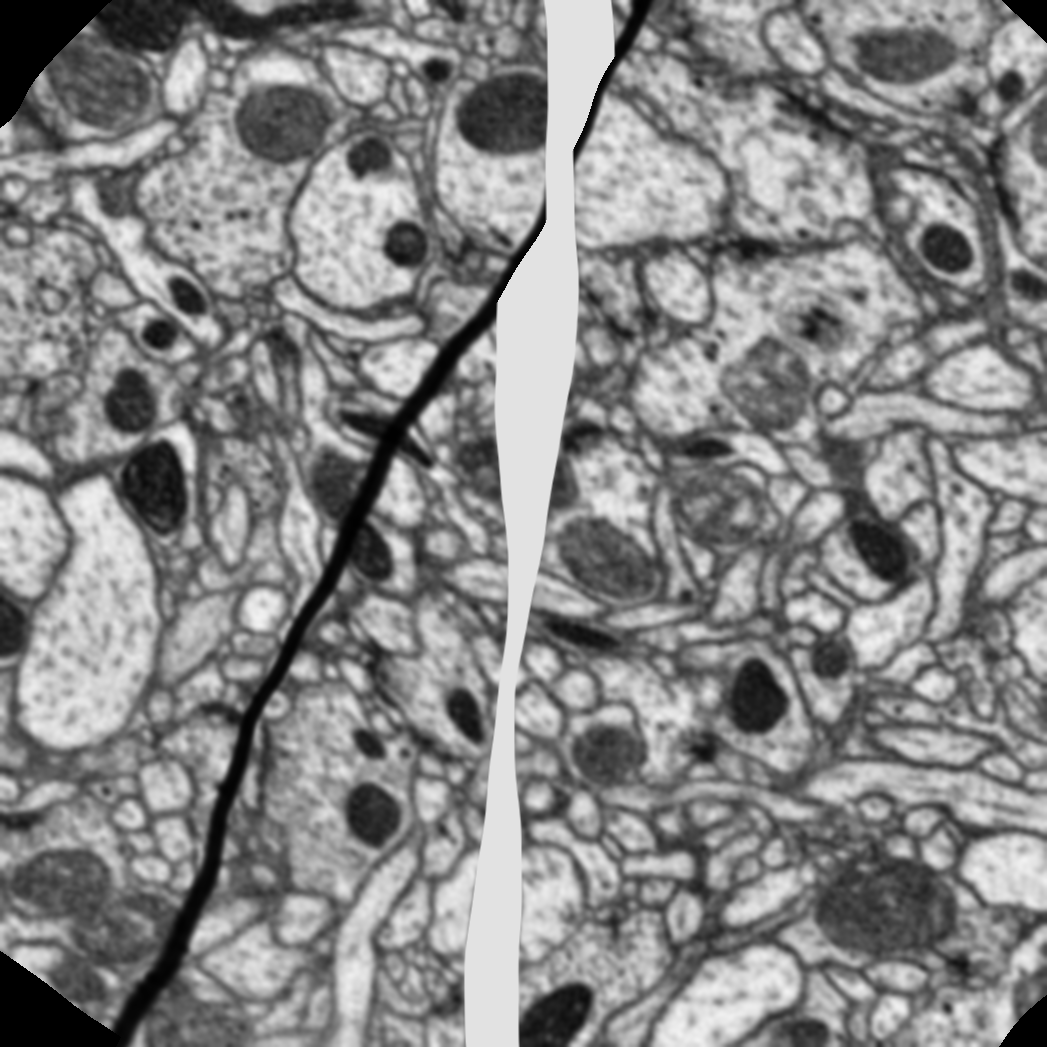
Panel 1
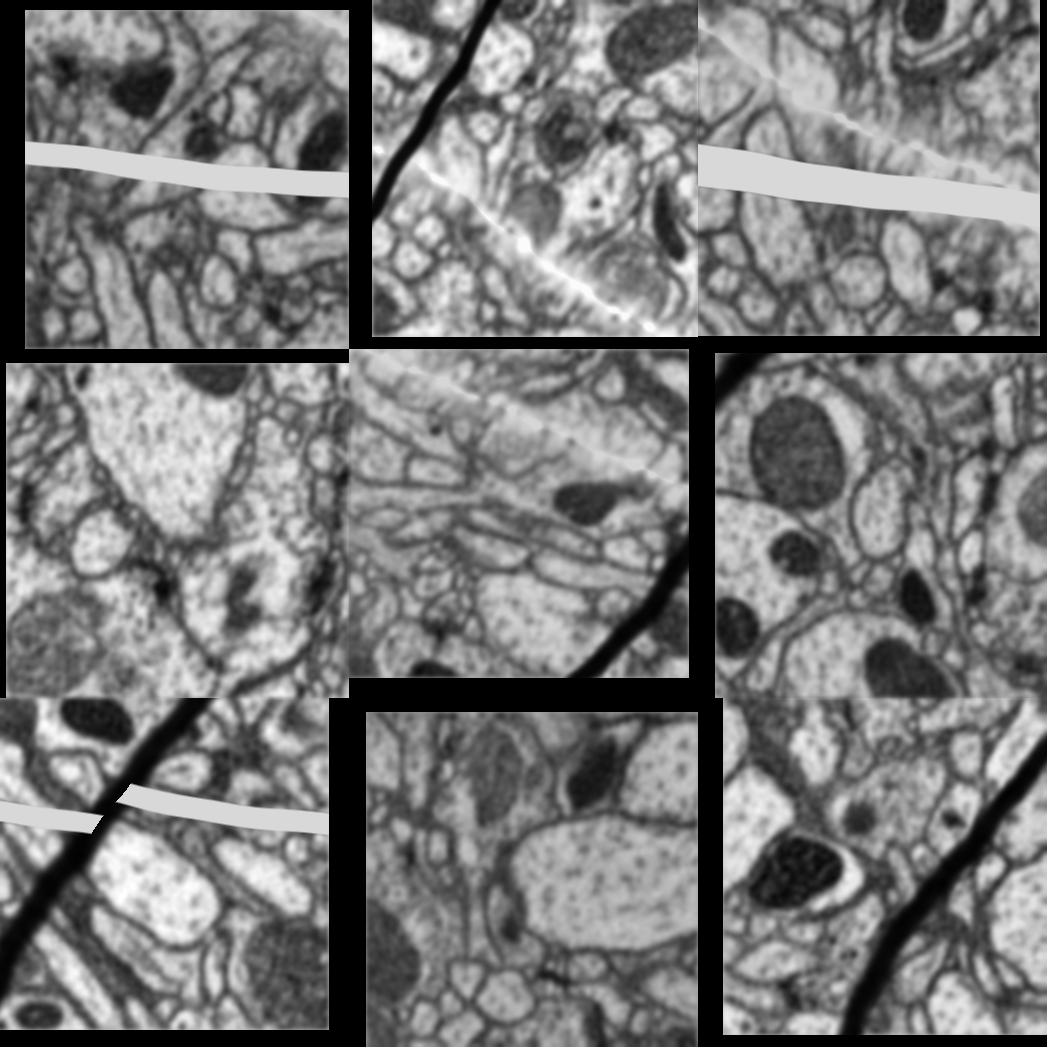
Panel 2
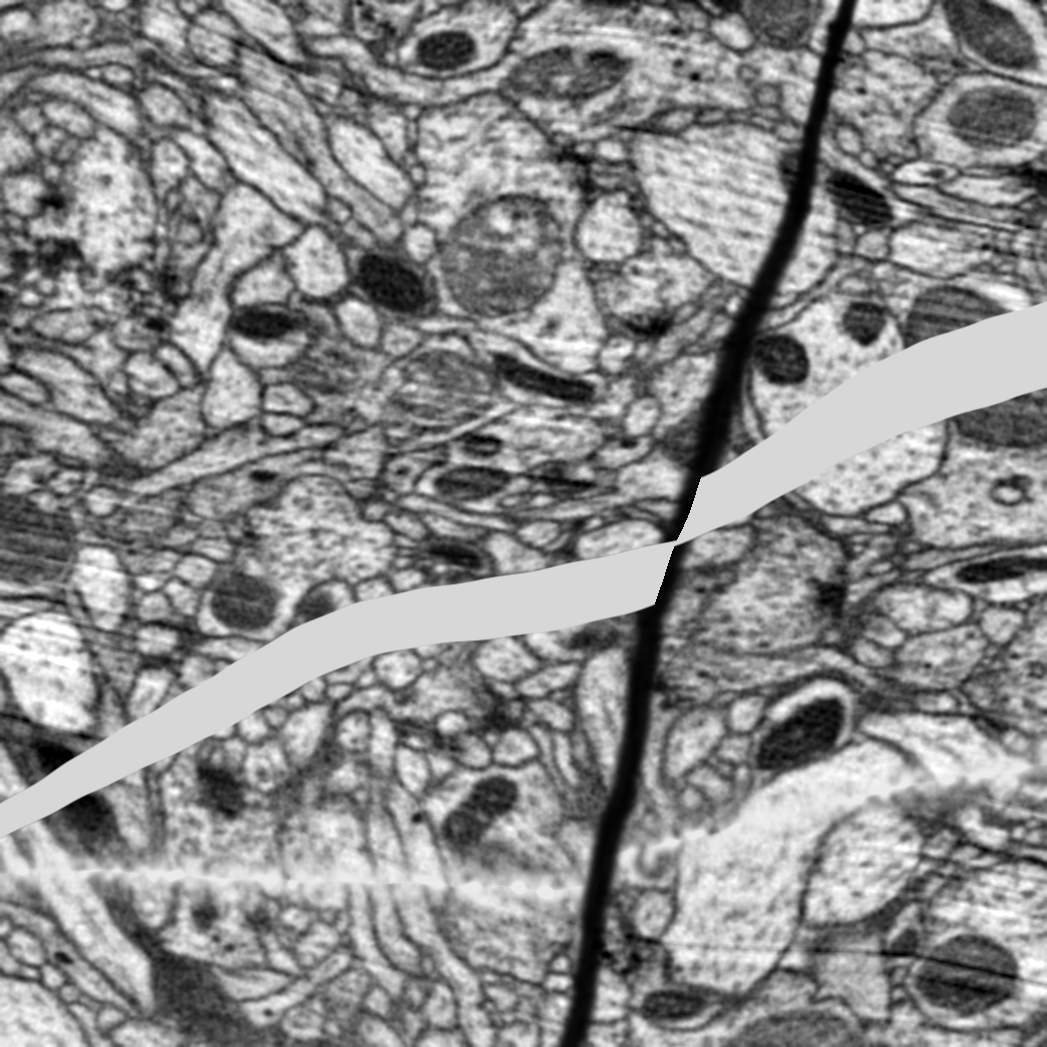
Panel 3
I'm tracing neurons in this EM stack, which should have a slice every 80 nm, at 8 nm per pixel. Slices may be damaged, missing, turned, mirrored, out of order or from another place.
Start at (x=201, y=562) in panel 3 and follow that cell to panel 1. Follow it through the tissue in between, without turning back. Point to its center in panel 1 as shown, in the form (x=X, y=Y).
(x=705, y=813)

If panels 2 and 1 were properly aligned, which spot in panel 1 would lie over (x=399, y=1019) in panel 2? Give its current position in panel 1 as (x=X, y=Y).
(x=135, y=893)

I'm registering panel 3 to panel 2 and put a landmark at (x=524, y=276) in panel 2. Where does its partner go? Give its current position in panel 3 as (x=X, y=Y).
(x=409, y=496)

